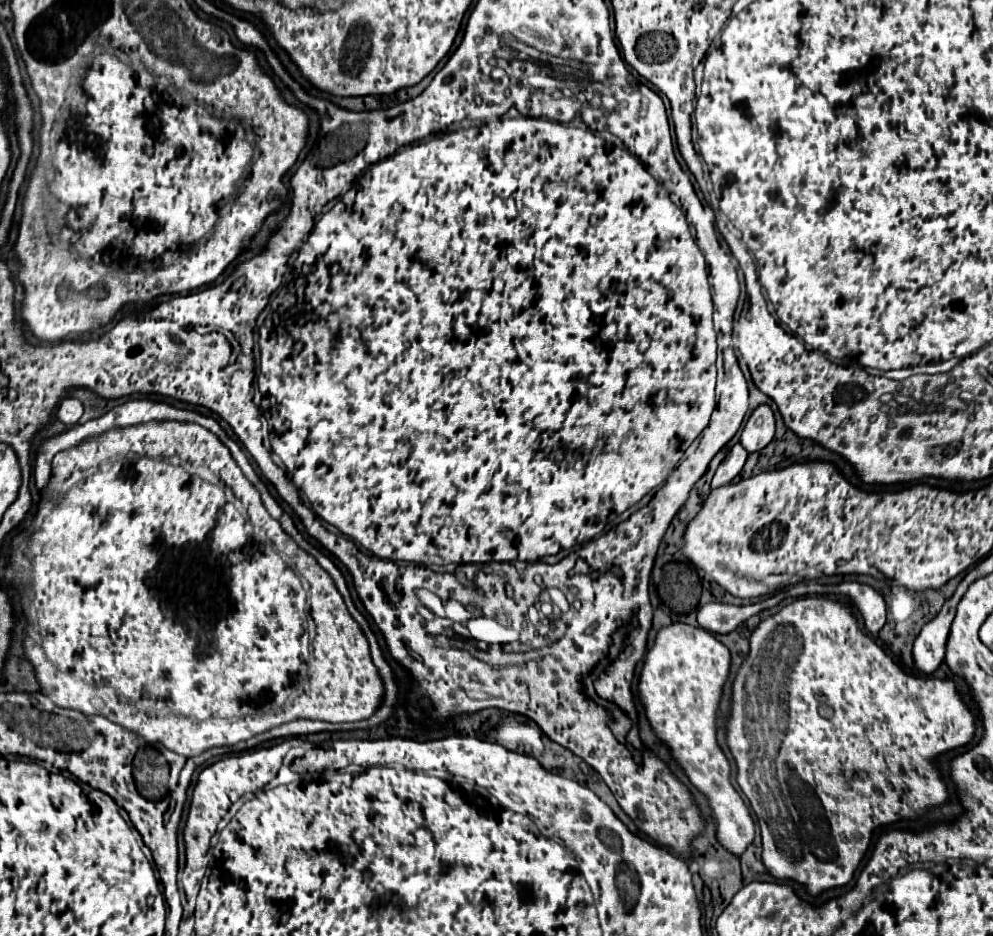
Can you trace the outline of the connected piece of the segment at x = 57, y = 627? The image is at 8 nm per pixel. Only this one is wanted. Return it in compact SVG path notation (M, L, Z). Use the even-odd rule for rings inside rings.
M149 421L149 425L131 425L129 429L109 429L109 433L105 433L103 437L89 437L89 439L81 441L81 445L75 445L73 449L67 449L67 451L61 451L61 453L55 455L52 460L51 481L49 481L47 488L41 491L40 497L38 518L45 519L43 519L43 525L35 533L29 535L27 549L25 549L25 553L31 557L31 567L29 567L31 589L33 589L33 601L31 603L35 605L35 615L37 615L39 657L33 657L33 653L35 653L33 651L33 645L25 645L23 643L23 649L25 649L25 659L33 665L33 671L35 671L35 677L37 677L37 683L41 687L41 693L47 695L55 705L65 707L65 709L75 709L75 711L81 711L85 715L103 715L109 721L113 721L113 723L129 729L131 733L139 735L143 741L147 741L147 743L161 743L163 747L167 747L167 749L171 749L171 751L175 751L177 755L183 755L183 757L197 757L197 755L201 755L203 751L207 751L211 747L229 747L229 745L235 745L239 741L251 739L255 735L261 735L261 733L265 733L265 731L269 731L269 729L273 729L277 725L283 725L283 723L289 723L289 721L295 721L295 719L319 719L319 721L331 721L331 723L347 723L347 721L363 721L363 719L369 719L373 713L377 713L377 709L381 709L383 695L385 695L385 687L383 687L381 675L379 675L377 667L373 665L367 637L363 635L361 625L357 625L357 621L347 611L347 605L345 605L341 593L337 591L335 581L317 563L317 559L313 555L305 553L281 529L279 521L275 521L273 517L269 517L269 513L263 507L263 501L261 501L261 495L257 493L257 489L243 475L237 463L233 461L229 449L209 429L205 429L205 427L197 425L197 423L185 423L185 421ZM117 447L127 447L129 451L125 455L119 455L117 453Z

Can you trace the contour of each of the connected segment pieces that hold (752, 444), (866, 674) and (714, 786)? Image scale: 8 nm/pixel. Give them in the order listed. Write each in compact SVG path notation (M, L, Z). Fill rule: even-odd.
M759 405L751 417L747 419L743 433L741 433L741 445L753 453L769 445L769 441L775 435L775 417L769 405Z
M822 595L804 596L795 599L793 603L785 605L779 613L773 617L765 619L759 623L759 627L751 633L751 651L745 663L741 665L735 683L733 683L733 711L731 719L727 723L727 745L735 757L737 763L737 783L747 795L751 809L757 817L757 823L761 827L761 837L763 837L763 863L771 875L777 879L793 879L797 883L803 883L811 895L817 895L825 889L831 887L841 887L851 881L857 865L861 863L863 855L869 849L873 831L881 825L895 823L899 819L917 820L933 805L945 803L947 801L947 787L939 777L937 767L933 765L933 759L939 753L963 747L971 741L975 733L975 719L967 705L961 701L955 683L951 681L941 681L941 679L919 679L903 673L891 657L883 653L883 649L869 637L865 635L855 617L849 613L847 607L843 607L837 601ZM829 705L833 709L833 717L825 719L819 715L819 707ZM909 763L911 769L915 769L921 777L923 783L915 783L915 789L909 789L907 779L911 779L905 771L905 765Z
M673 623L657 633L655 645L647 651L639 695L657 737L671 747L691 783L709 797L717 821L717 839L725 849L741 855L755 837L755 821L731 785L731 763L717 743L717 711L729 671L731 653L721 641L701 627Z

